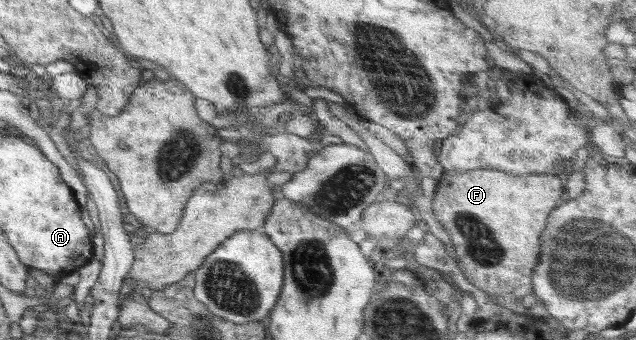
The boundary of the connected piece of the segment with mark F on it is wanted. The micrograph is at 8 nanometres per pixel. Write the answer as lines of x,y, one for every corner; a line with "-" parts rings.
493,169
466,170
462,173
444,173
439,178
433,199
435,217
450,236
454,253
458,259
459,271
473,285
482,289
497,304
507,307
523,316
527,308
521,303
524,295
533,292
532,269
540,255
540,233
546,229
550,212
561,203
564,191
564,176
549,174
514,175

